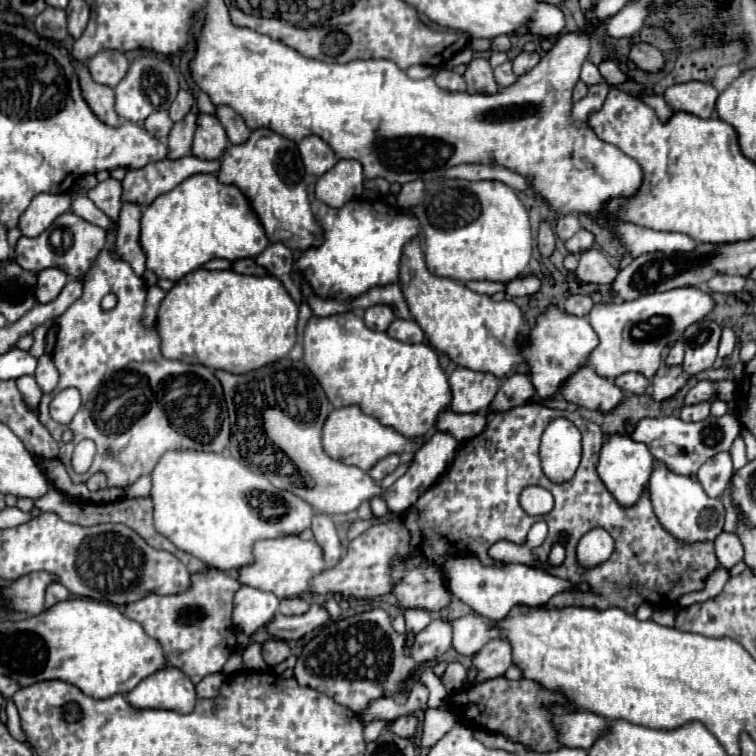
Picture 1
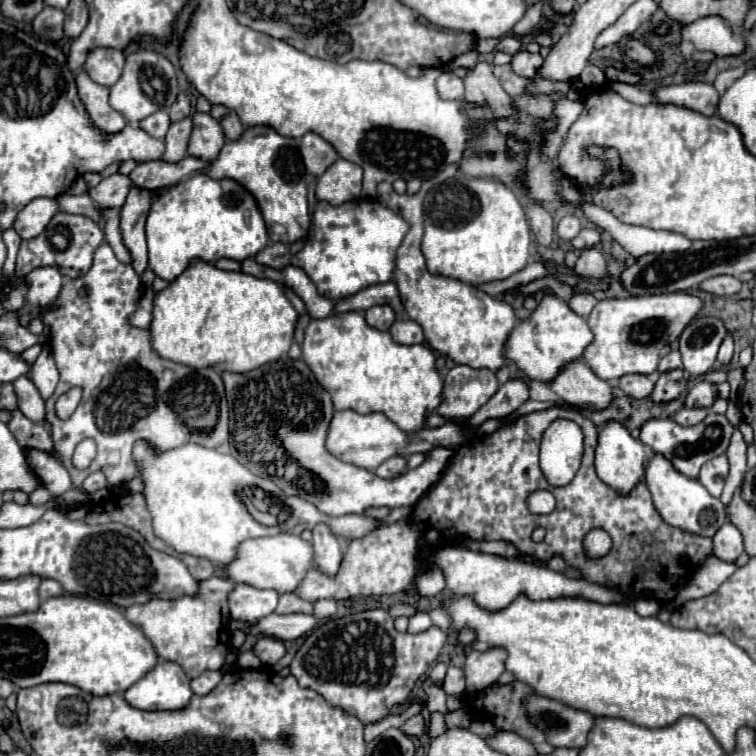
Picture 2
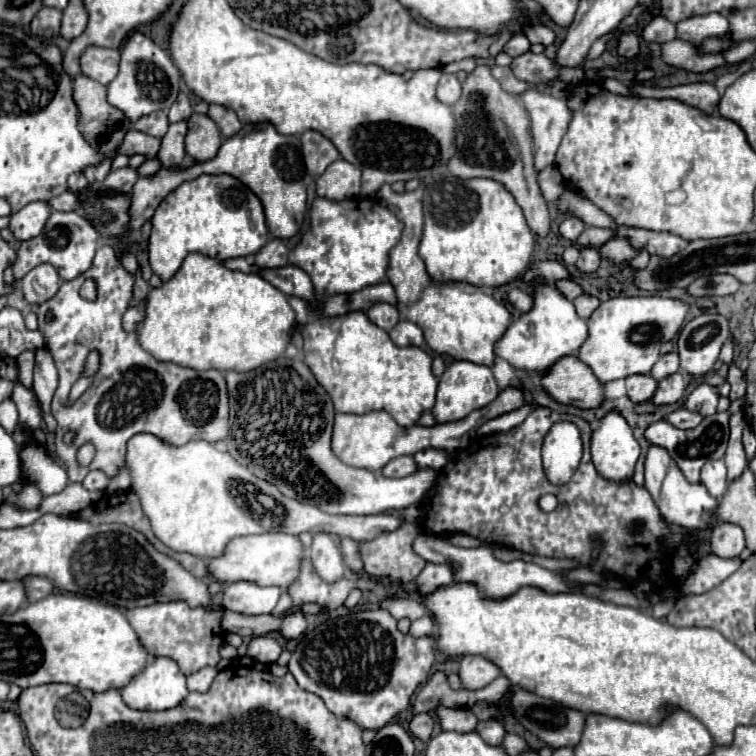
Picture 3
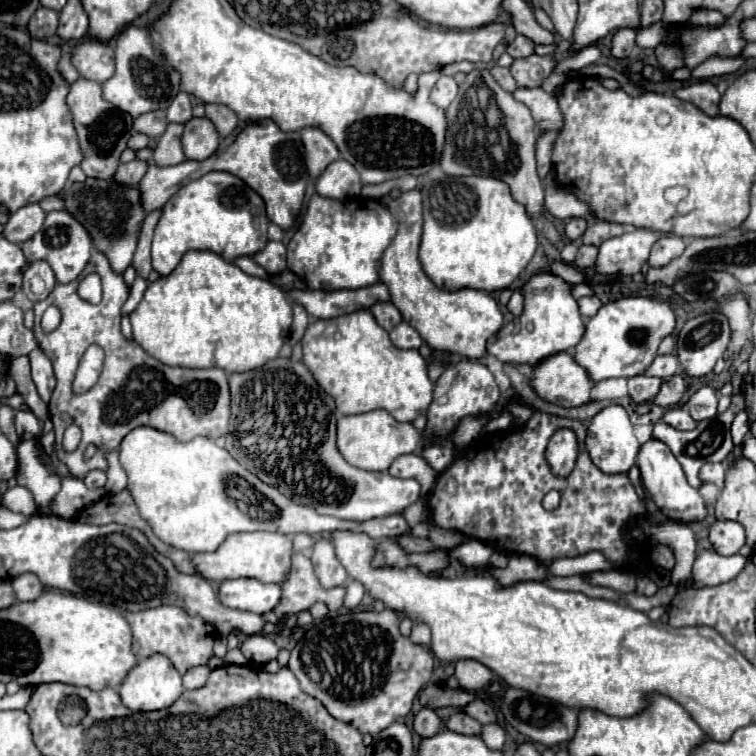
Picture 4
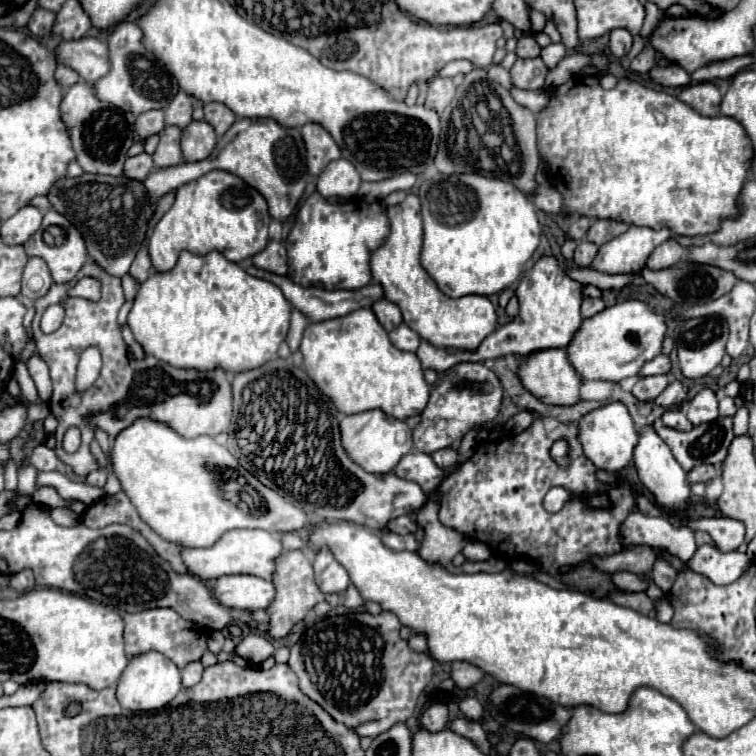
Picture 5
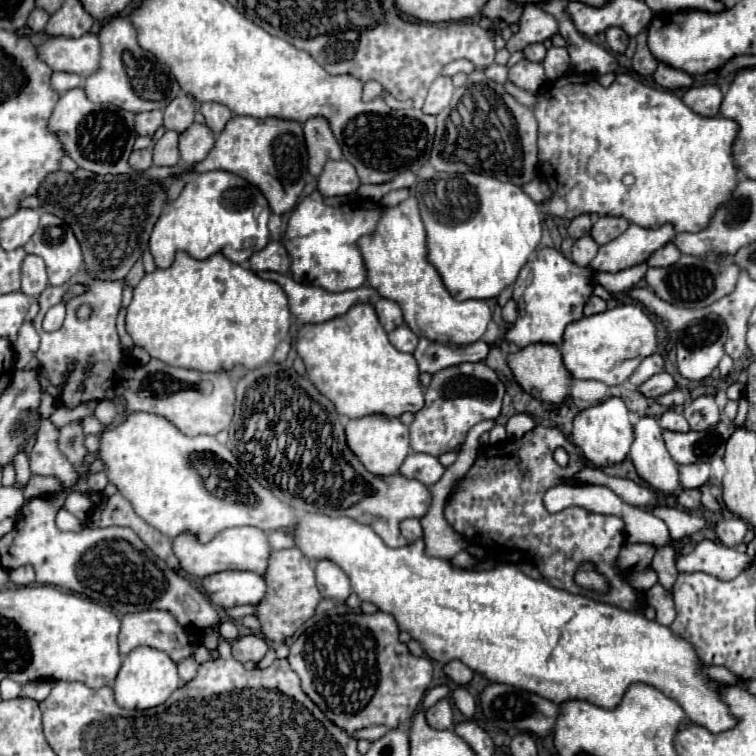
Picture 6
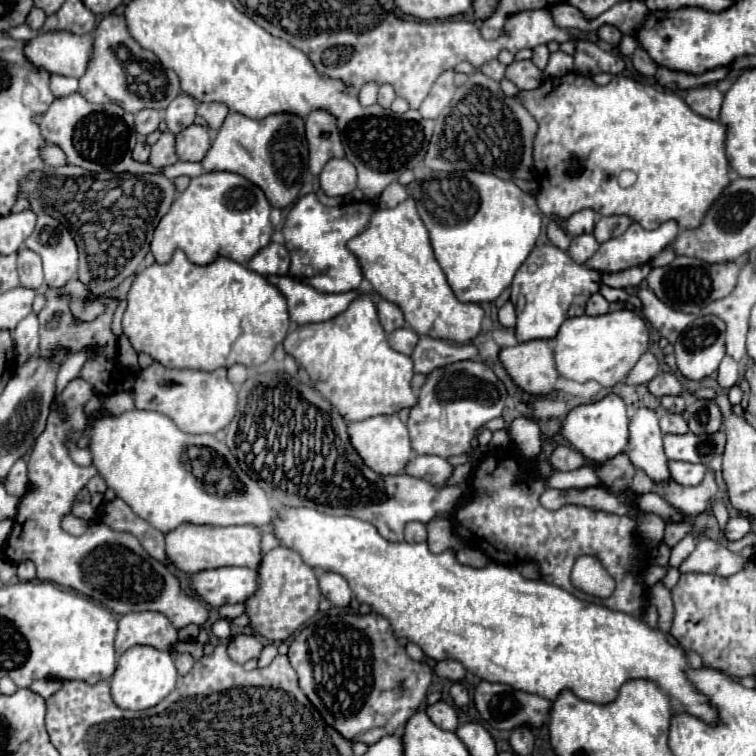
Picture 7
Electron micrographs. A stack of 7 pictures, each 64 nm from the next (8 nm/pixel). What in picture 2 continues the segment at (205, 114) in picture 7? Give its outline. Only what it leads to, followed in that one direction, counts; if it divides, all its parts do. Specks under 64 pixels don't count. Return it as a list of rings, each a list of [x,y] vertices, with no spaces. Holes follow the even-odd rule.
[[[212,106],[210,116],[220,122],[226,140],[236,140],[236,138],[240,138],[240,134],[244,132],[244,128],[242,128],[242,124],[240,124],[240,118],[234,114],[234,110],[230,110],[230,108],[226,108],[226,106]]]

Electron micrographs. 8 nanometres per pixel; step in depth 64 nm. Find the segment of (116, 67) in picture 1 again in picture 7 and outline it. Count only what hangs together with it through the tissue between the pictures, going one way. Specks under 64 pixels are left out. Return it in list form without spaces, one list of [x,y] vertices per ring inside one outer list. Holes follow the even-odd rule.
[[[68,30],[42,32],[26,42],[26,58],[48,74],[80,78],[86,72],[92,34],[70,34]]]

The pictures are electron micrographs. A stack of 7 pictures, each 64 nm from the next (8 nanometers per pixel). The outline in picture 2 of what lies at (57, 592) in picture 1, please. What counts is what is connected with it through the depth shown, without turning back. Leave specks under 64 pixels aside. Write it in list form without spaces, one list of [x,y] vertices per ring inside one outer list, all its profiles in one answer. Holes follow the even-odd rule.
[[[42,578],[40,580],[40,586],[38,586],[38,596],[48,600],[48,598],[54,598],[54,596],[62,596],[64,590],[58,582],[54,582],[52,578]]]

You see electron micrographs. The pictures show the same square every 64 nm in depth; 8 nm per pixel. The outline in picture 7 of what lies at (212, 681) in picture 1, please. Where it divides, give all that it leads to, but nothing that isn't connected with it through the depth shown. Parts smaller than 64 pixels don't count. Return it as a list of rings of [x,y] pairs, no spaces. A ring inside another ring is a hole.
[[[176,654],[174,656],[174,664],[176,664],[178,674],[188,674],[192,664],[194,664],[194,658],[190,654]]]

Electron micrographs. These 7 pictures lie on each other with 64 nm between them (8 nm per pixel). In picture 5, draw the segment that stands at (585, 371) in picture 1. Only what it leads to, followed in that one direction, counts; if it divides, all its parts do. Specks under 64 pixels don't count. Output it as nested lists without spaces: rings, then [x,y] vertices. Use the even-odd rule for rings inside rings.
[[[550,348],[550,350],[538,350],[534,354],[528,354],[518,364],[518,376],[528,392],[532,392],[536,398],[540,398],[544,404],[558,404],[558,406],[572,406],[580,400],[580,376],[570,366],[566,350],[564,348]]]

